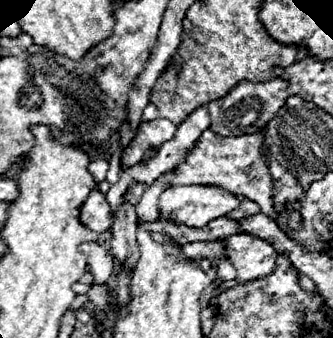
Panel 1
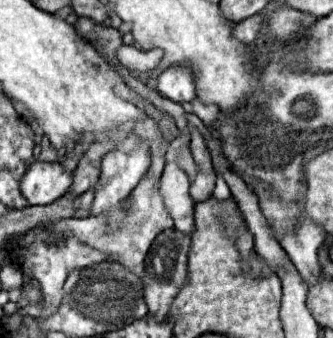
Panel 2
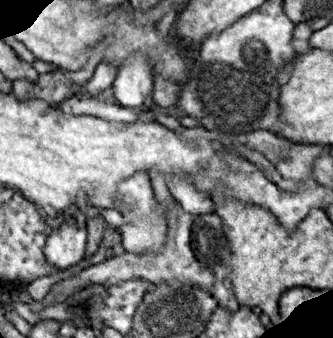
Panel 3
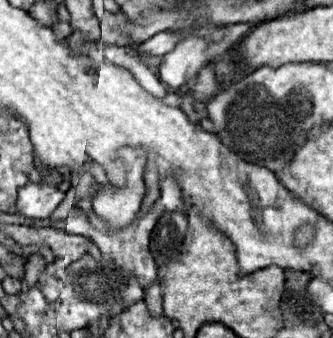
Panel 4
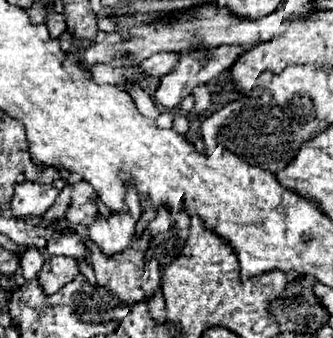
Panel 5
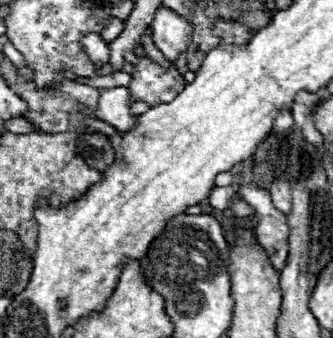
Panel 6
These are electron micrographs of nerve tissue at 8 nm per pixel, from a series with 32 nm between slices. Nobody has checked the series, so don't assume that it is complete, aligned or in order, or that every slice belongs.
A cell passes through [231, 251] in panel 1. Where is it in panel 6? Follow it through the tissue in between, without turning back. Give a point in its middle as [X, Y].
[171, 34]

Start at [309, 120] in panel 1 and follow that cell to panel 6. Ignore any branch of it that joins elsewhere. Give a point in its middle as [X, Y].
[48, 28]

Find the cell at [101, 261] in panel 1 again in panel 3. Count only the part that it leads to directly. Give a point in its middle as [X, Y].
[106, 72]

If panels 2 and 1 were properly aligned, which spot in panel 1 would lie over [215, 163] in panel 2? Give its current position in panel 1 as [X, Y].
[132, 134]

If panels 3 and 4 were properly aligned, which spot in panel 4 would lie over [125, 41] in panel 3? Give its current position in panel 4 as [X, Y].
[195, 25]

